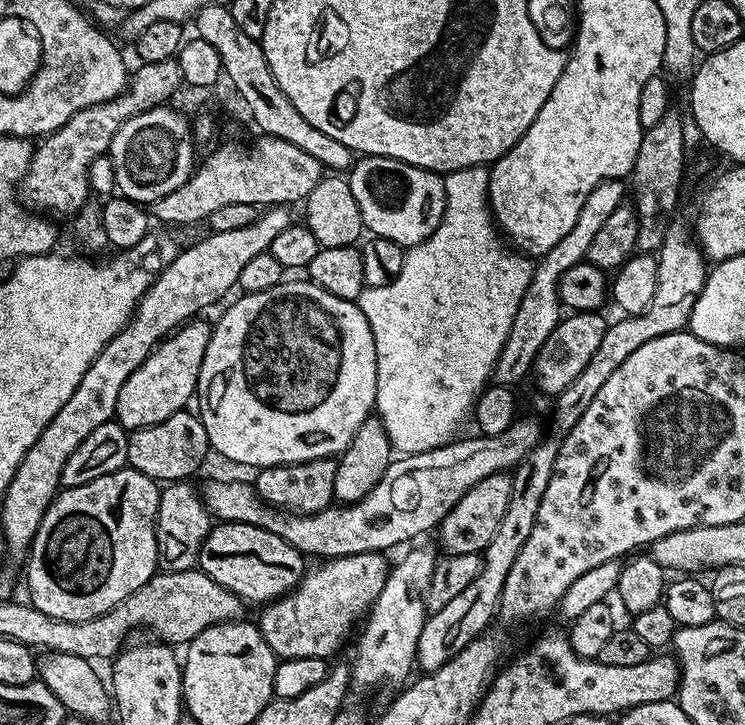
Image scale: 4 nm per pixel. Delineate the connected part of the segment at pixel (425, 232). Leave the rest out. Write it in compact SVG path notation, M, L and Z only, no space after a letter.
M361 155L353 163L346 179L350 190L354 190L358 210L362 210L364 227L372 236L390 238L390 242L407 250L413 248L415 244L421 244L426 238L430 238L430 234L434 234L438 222L442 222L442 214L446 206L446 190L444 189L444 176L441 173L410 166L406 162L398 162L394 158Z

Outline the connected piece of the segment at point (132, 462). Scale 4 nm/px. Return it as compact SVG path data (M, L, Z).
M185 410L178 414L170 414L166 422L158 422L158 426L146 426L131 433L128 438L128 462L127 467L146 474L146 478L157 482L184 482L192 476L204 464L204 459L210 456L210 445L206 426L202 426L199 415L195 411Z

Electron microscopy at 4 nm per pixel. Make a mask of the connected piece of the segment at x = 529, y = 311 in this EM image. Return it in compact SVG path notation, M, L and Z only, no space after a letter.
M603 180L594 190L590 190L590 198L586 198L582 211L578 214L578 222L574 222L574 230L545 252L535 261L530 278L530 286L526 286L526 294L522 294L522 306L518 306L518 314L514 314L514 326L510 326L510 334L506 338L506 346L498 356L494 380L501 387L511 387L520 381L524 375L533 371L536 355L541 346L550 338L550 334L560 325L562 319L562 305L558 294L558 282L570 266L585 263L590 242L594 242L594 234L602 230L606 218L618 210L620 204L626 200L626 184L624 180Z

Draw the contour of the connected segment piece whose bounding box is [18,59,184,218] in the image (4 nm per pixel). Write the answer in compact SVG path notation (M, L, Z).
M176 59L141 63L139 67L137 72L135 69L131 73L128 87L119 96L83 108L78 114L74 114L74 118L70 118L70 122L43 137L35 145L28 173L24 175L18 189L18 199L25 209L36 214L47 214L52 218L74 217L90 197L90 166L111 149L114 134L118 134L118 130L130 118L149 112L151 108L167 105L171 101L168 99L184 84L182 70Z

